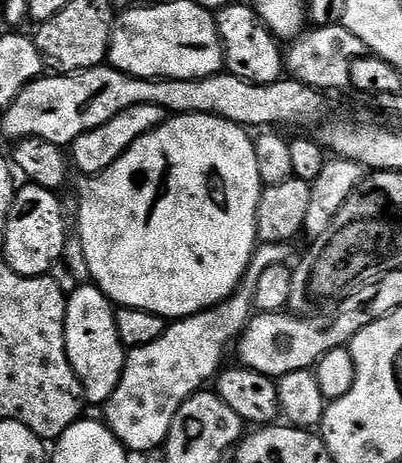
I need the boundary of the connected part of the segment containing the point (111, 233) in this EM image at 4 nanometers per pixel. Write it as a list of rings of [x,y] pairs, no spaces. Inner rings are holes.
[[[203,114],[170,116],[161,126],[140,136],[140,140],[136,140],[136,144],[132,144],[132,148],[125,150],[107,170],[93,175],[94,182],[88,188],[87,194],[76,198],[76,204],[78,204],[76,237],[82,242],[84,256],[88,256],[88,268],[93,285],[99,286],[109,296],[111,302],[119,307],[136,308],[144,312],[159,314],[161,318],[167,320],[177,320],[190,318],[201,310],[223,302],[227,296],[233,294],[242,285],[242,278],[259,245],[256,232],[256,208],[260,204],[263,187],[260,172],[256,169],[254,138],[246,134],[249,133],[243,127],[216,116],[204,116]]]

